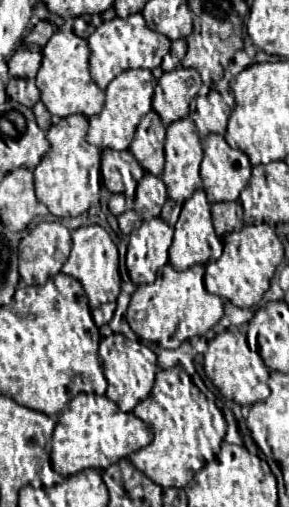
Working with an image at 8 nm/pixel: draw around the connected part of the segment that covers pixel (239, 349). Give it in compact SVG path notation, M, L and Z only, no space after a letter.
M251 321L246 334L228 329L221 335L215 335L209 341L209 349L203 355L203 367L207 377L211 379L211 383L221 391L221 395L225 399L231 399L239 405L253 405L253 403L265 401L269 397L267 379L269 379L270 372L259 355L257 327L255 325L251 327Z

